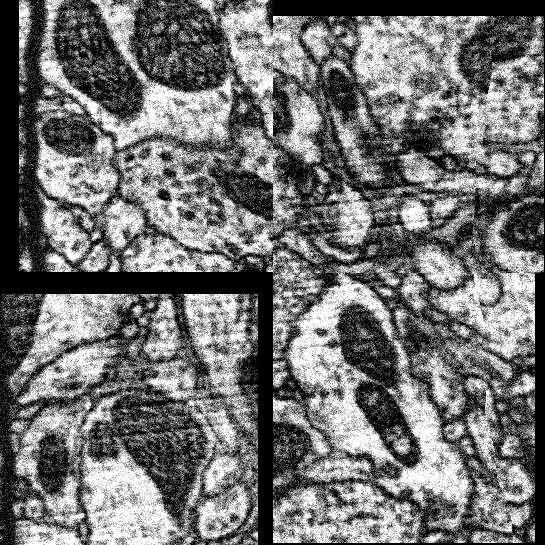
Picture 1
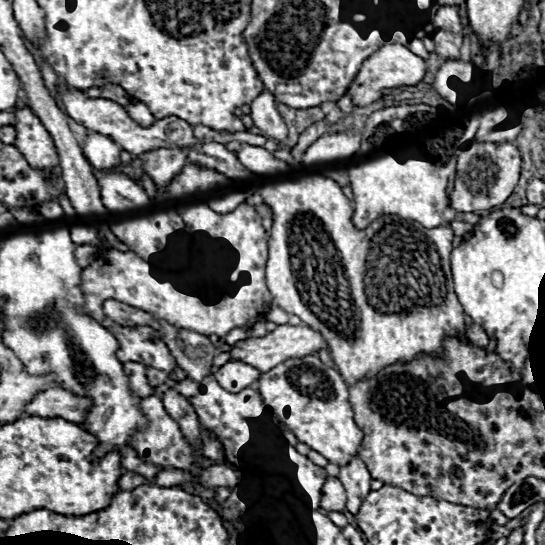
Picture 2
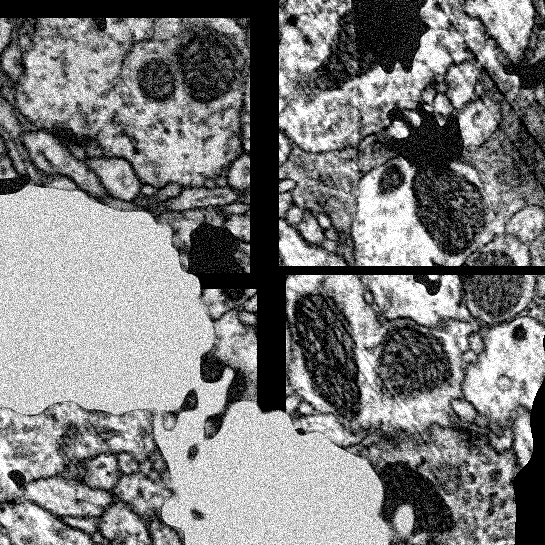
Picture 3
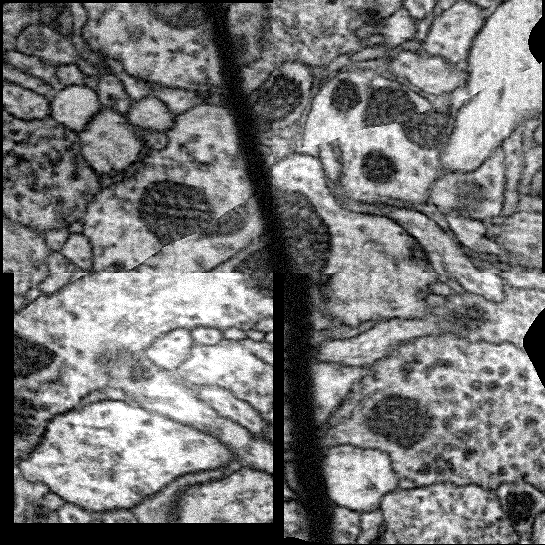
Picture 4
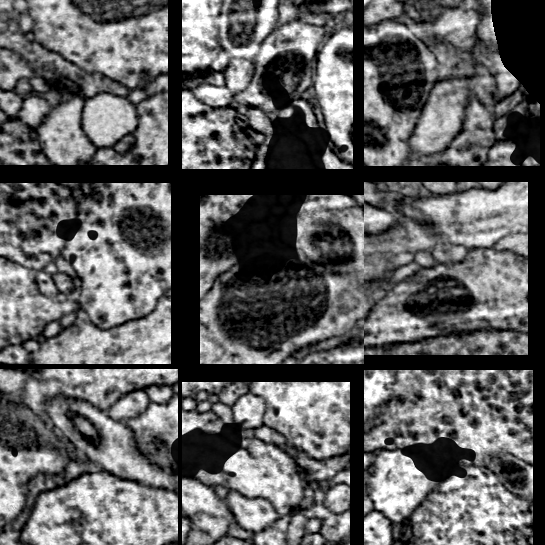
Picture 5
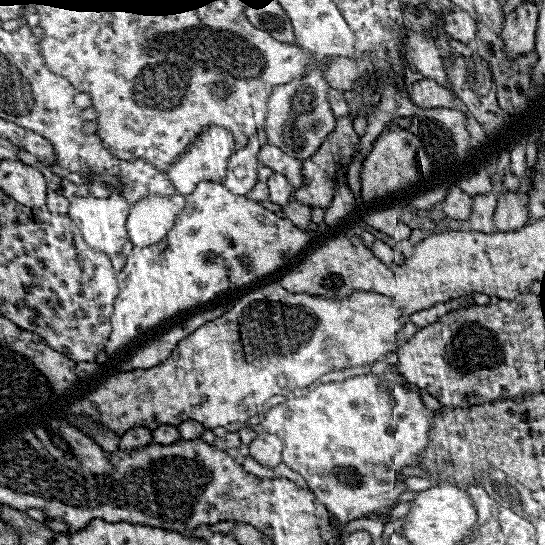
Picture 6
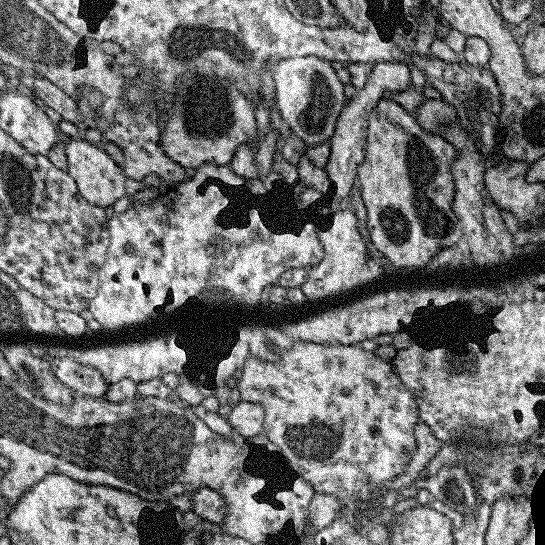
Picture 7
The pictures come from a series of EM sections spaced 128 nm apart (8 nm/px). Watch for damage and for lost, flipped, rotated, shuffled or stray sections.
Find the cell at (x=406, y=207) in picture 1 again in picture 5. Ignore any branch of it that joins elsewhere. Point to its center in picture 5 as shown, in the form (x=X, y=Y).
(x=35, y=109)

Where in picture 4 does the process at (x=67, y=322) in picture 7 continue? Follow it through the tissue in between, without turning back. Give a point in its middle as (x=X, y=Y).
(x=57, y=265)

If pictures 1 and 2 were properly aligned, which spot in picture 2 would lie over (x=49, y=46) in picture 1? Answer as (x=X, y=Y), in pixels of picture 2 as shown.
(x=286, y=288)

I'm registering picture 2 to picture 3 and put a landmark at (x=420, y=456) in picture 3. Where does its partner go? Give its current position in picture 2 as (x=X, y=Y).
(x=416, y=354)

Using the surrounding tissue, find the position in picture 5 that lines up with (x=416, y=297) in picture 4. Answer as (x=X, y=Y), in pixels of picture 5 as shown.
(x=395, y=280)

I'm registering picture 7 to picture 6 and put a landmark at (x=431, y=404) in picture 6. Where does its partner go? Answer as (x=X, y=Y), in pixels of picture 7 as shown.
(x=407, y=419)

